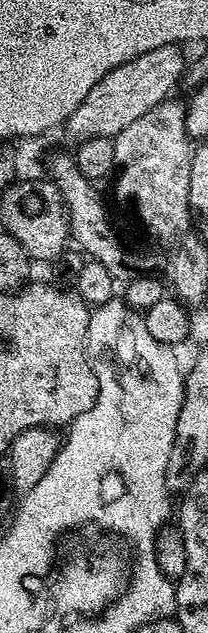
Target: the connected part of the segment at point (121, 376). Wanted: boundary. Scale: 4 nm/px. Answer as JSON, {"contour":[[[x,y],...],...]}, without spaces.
{"contour":[[[113,299],[102,305],[93,306],[88,331],[86,332],[86,359],[90,362],[92,371],[96,375],[98,394],[96,403],[84,415],[80,415],[65,430],[61,438],[58,454],[52,459],[51,466],[40,481],[34,487],[26,491],[29,497],[42,497],[42,529],[50,529],[50,521],[66,521],[66,526],[72,531],[74,513],[106,513],[106,505],[114,505],[114,513],[130,513],[130,521],[138,521],[138,529],[155,529],[160,533],[163,531],[166,520],[172,517],[172,494],[166,488],[166,468],[168,467],[168,455],[172,453],[172,443],[176,439],[176,423],[180,419],[180,407],[182,406],[182,395],[184,392],[184,369],[178,366],[178,357],[173,348],[164,343],[156,343],[152,339],[151,332],[146,326],[146,318],[141,312],[135,311],[126,304],[125,300]]]}

